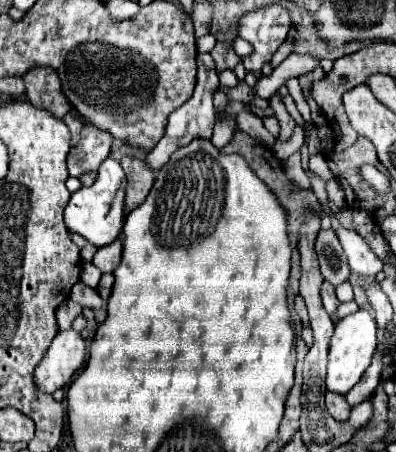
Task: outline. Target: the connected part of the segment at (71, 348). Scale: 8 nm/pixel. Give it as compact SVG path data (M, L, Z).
M74 329L60 331L46 349L42 361L36 365L34 371L36 387L44 393L64 389L70 383L72 375L78 369L82 369L84 359L86 359L86 343L82 335Z

